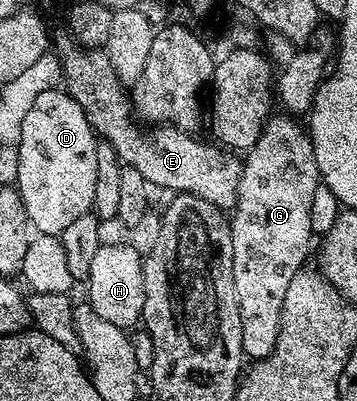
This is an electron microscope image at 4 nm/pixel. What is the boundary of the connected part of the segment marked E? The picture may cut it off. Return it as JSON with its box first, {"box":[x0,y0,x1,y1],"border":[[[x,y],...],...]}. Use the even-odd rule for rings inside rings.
{"box":[54,34,242,210],"border":[[[68,34],[58,37],[57,40],[55,37],[54,48],[60,57],[63,87],[74,98],[74,102],[82,106],[86,118],[92,123],[93,132],[115,149],[116,155],[127,167],[138,170],[138,174],[142,174],[142,178],[146,178],[149,185],[156,187],[157,184],[160,188],[169,188],[169,193],[202,194],[206,192],[207,163],[214,166],[215,172],[224,183],[230,184],[228,192],[207,193],[206,198],[221,210],[235,209],[242,173],[242,160],[239,155],[215,143],[203,144],[202,141],[195,140],[197,137],[193,133],[183,132],[181,128],[152,126],[147,129],[149,132],[143,132],[134,115],[133,97],[114,72],[107,51],[84,48]]]}

